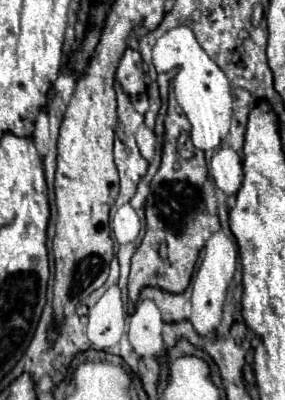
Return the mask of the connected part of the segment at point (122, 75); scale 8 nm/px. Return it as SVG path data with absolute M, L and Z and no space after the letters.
M128 48L118 64L118 70L116 70L116 80L120 82L122 90L130 96L136 96L140 92L146 90L146 84L144 84L144 70L142 70L142 58L140 58L140 52L138 50L132 50Z

